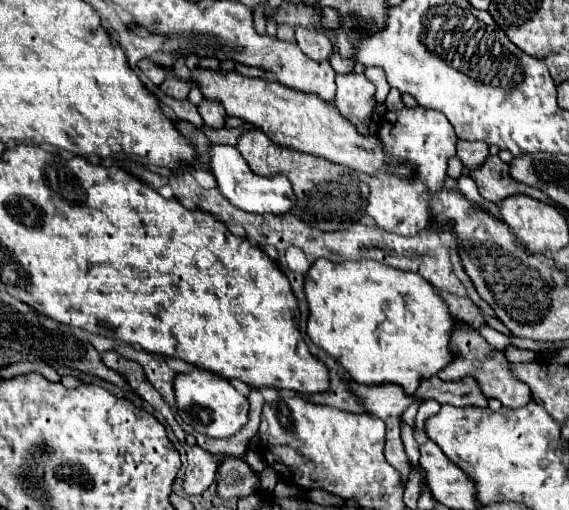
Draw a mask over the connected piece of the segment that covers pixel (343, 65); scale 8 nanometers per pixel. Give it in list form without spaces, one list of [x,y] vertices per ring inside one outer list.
[[[333,43],[333,53],[329,55],[329,63],[335,69],[335,73],[351,73],[353,67],[355,67],[355,59],[353,57],[343,57],[335,43]]]

